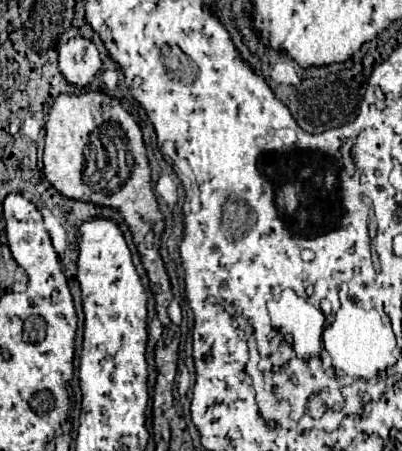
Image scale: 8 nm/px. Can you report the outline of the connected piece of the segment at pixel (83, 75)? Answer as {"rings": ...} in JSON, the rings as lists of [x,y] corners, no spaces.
{"rings":[[[71,38],[59,50],[59,72],[73,86],[89,86],[101,68],[99,52],[91,40]]]}

